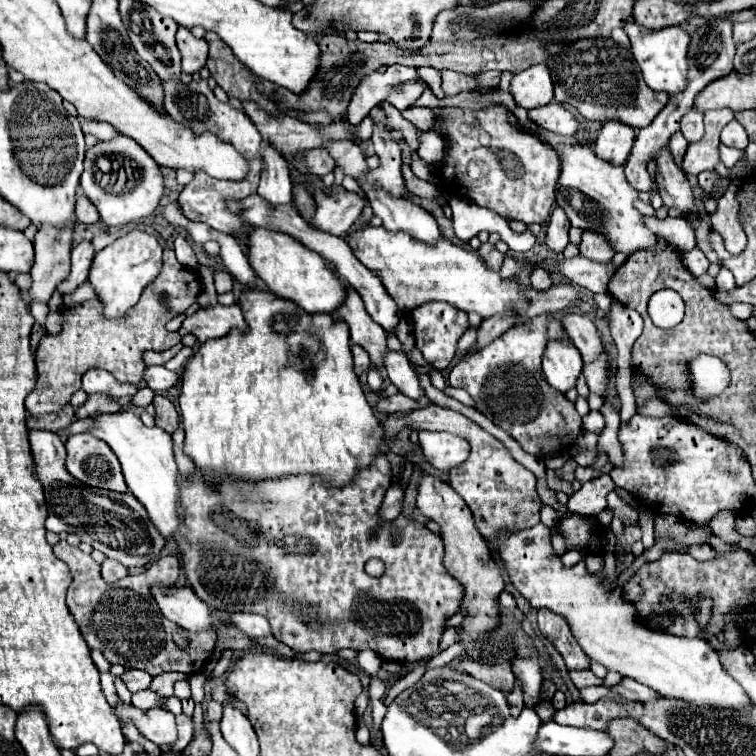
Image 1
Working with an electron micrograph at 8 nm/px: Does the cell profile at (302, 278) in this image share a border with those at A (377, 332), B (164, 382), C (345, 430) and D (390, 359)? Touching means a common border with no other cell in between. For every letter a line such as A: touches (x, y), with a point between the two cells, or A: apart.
A: touches (342, 300)
B: apart
C: touches (297, 304)
D: apart

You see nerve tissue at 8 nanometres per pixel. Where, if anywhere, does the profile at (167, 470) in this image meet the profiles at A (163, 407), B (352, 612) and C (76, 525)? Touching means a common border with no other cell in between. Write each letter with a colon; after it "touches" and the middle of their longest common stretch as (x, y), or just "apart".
A: touches (163, 429)
B: touches (177, 510)
C: touches (148, 515)

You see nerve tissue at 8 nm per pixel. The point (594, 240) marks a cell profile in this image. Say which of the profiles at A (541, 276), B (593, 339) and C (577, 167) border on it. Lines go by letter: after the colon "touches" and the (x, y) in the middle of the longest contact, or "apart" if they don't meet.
A: apart
B: apart
C: touches (604, 235)

